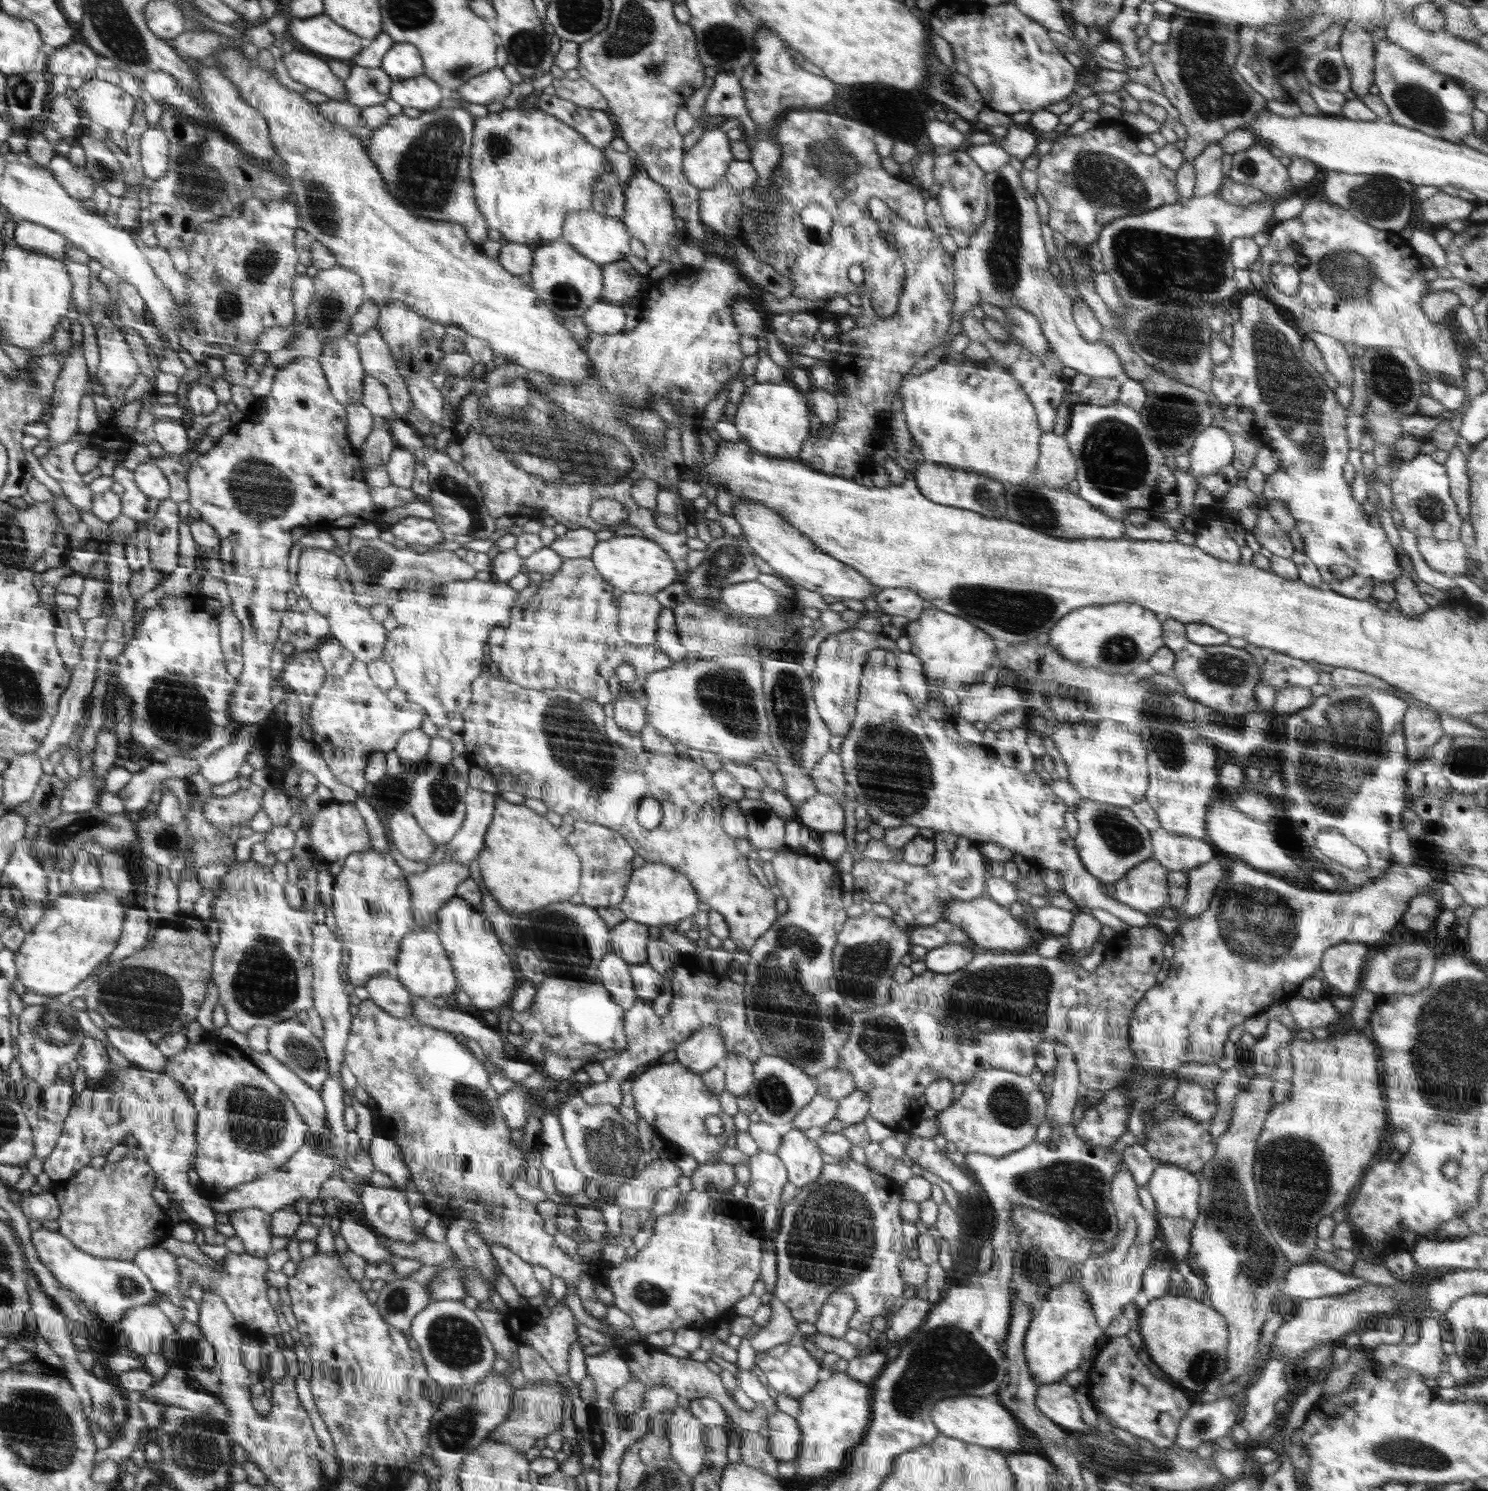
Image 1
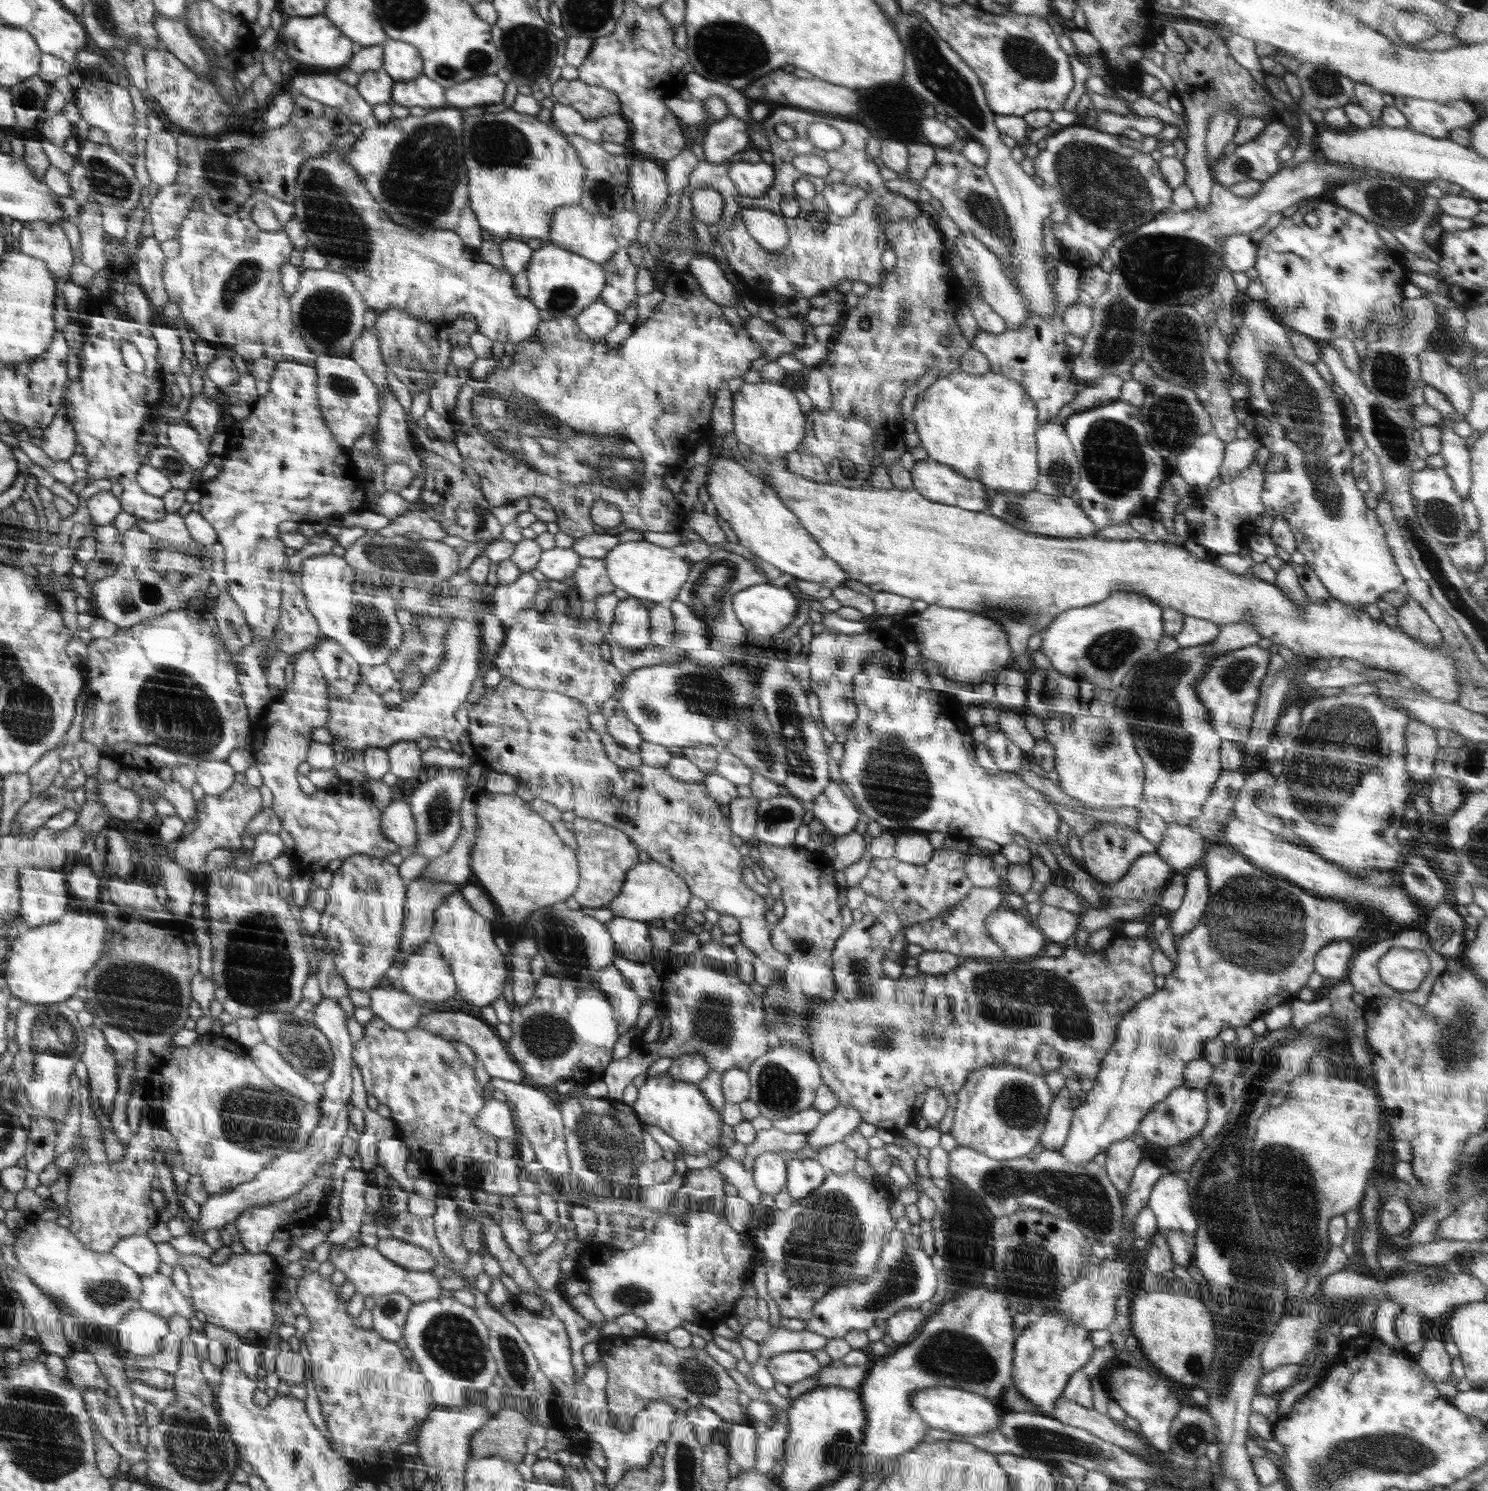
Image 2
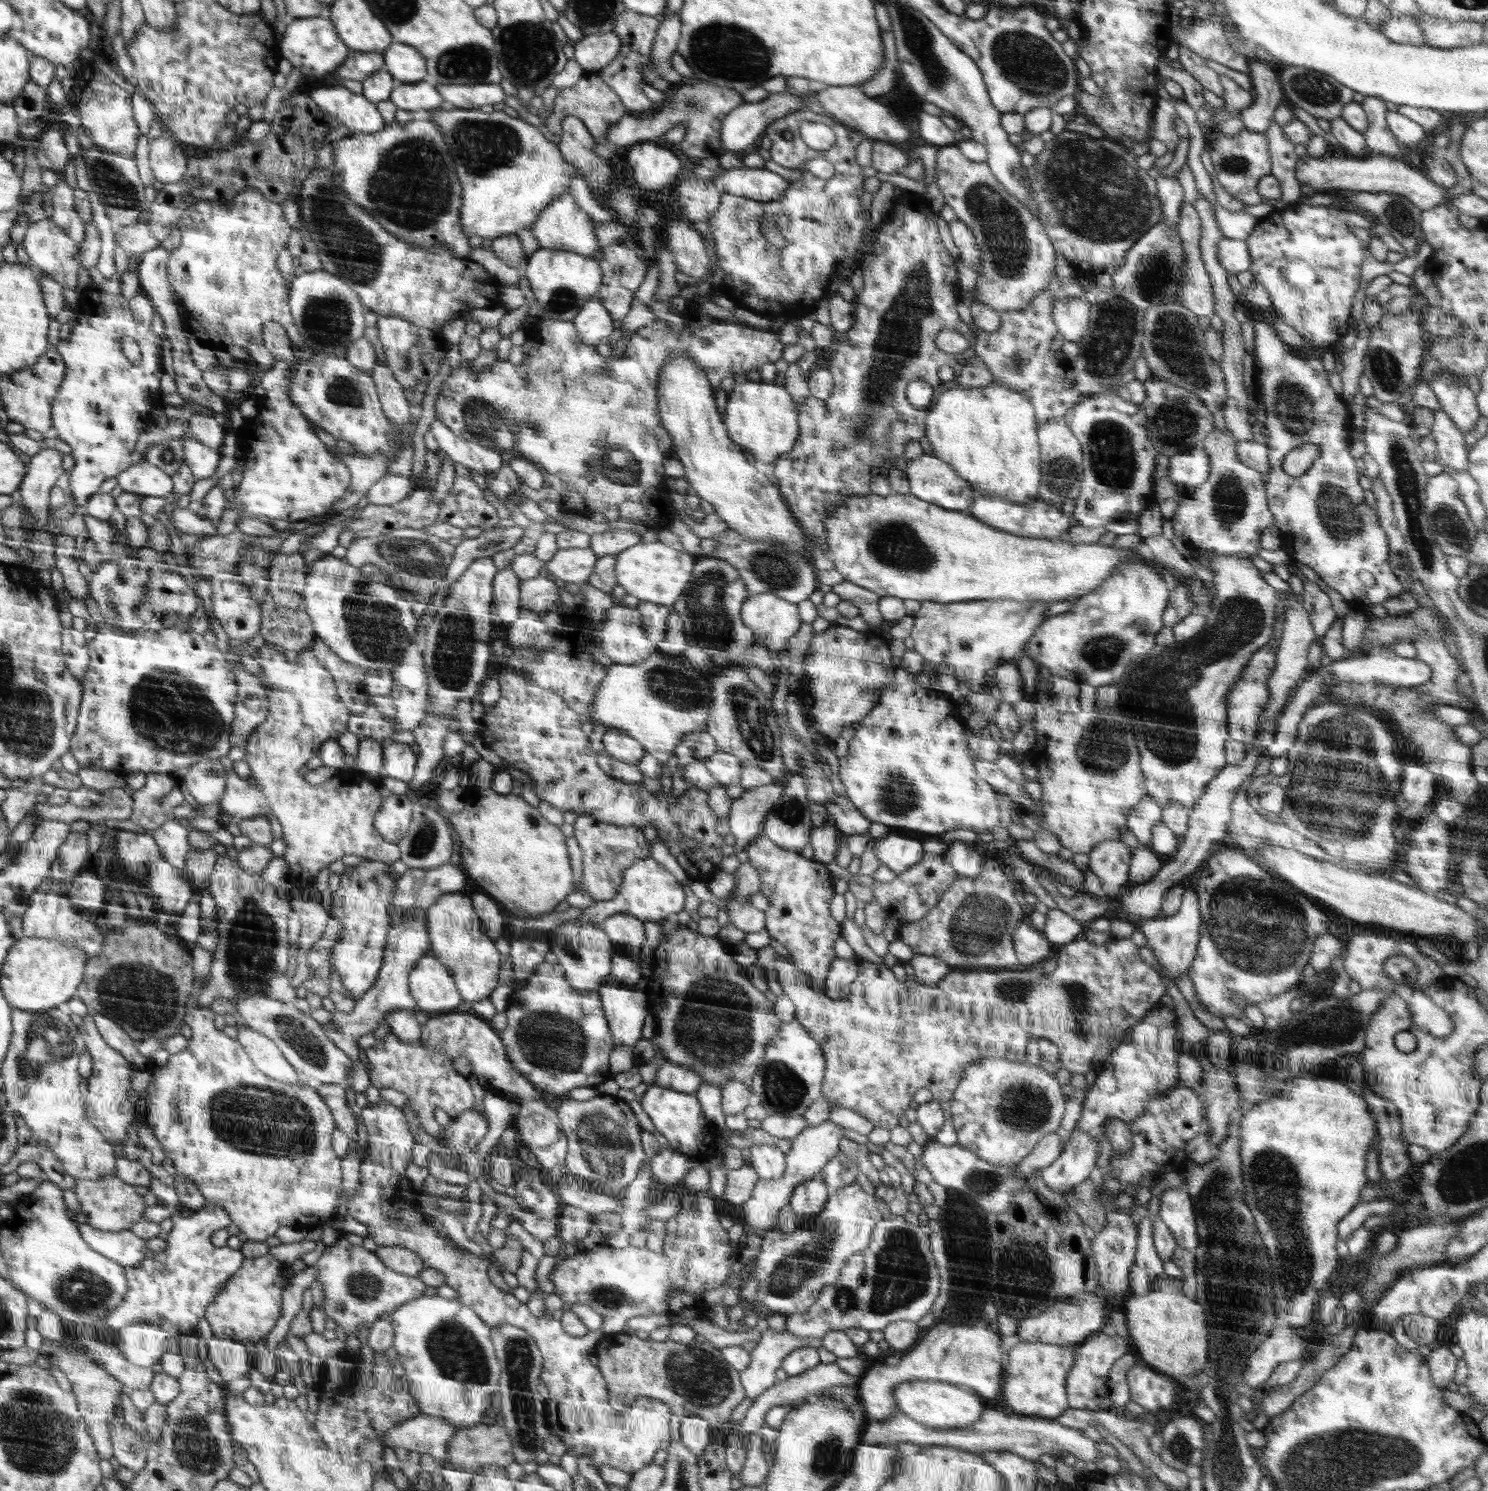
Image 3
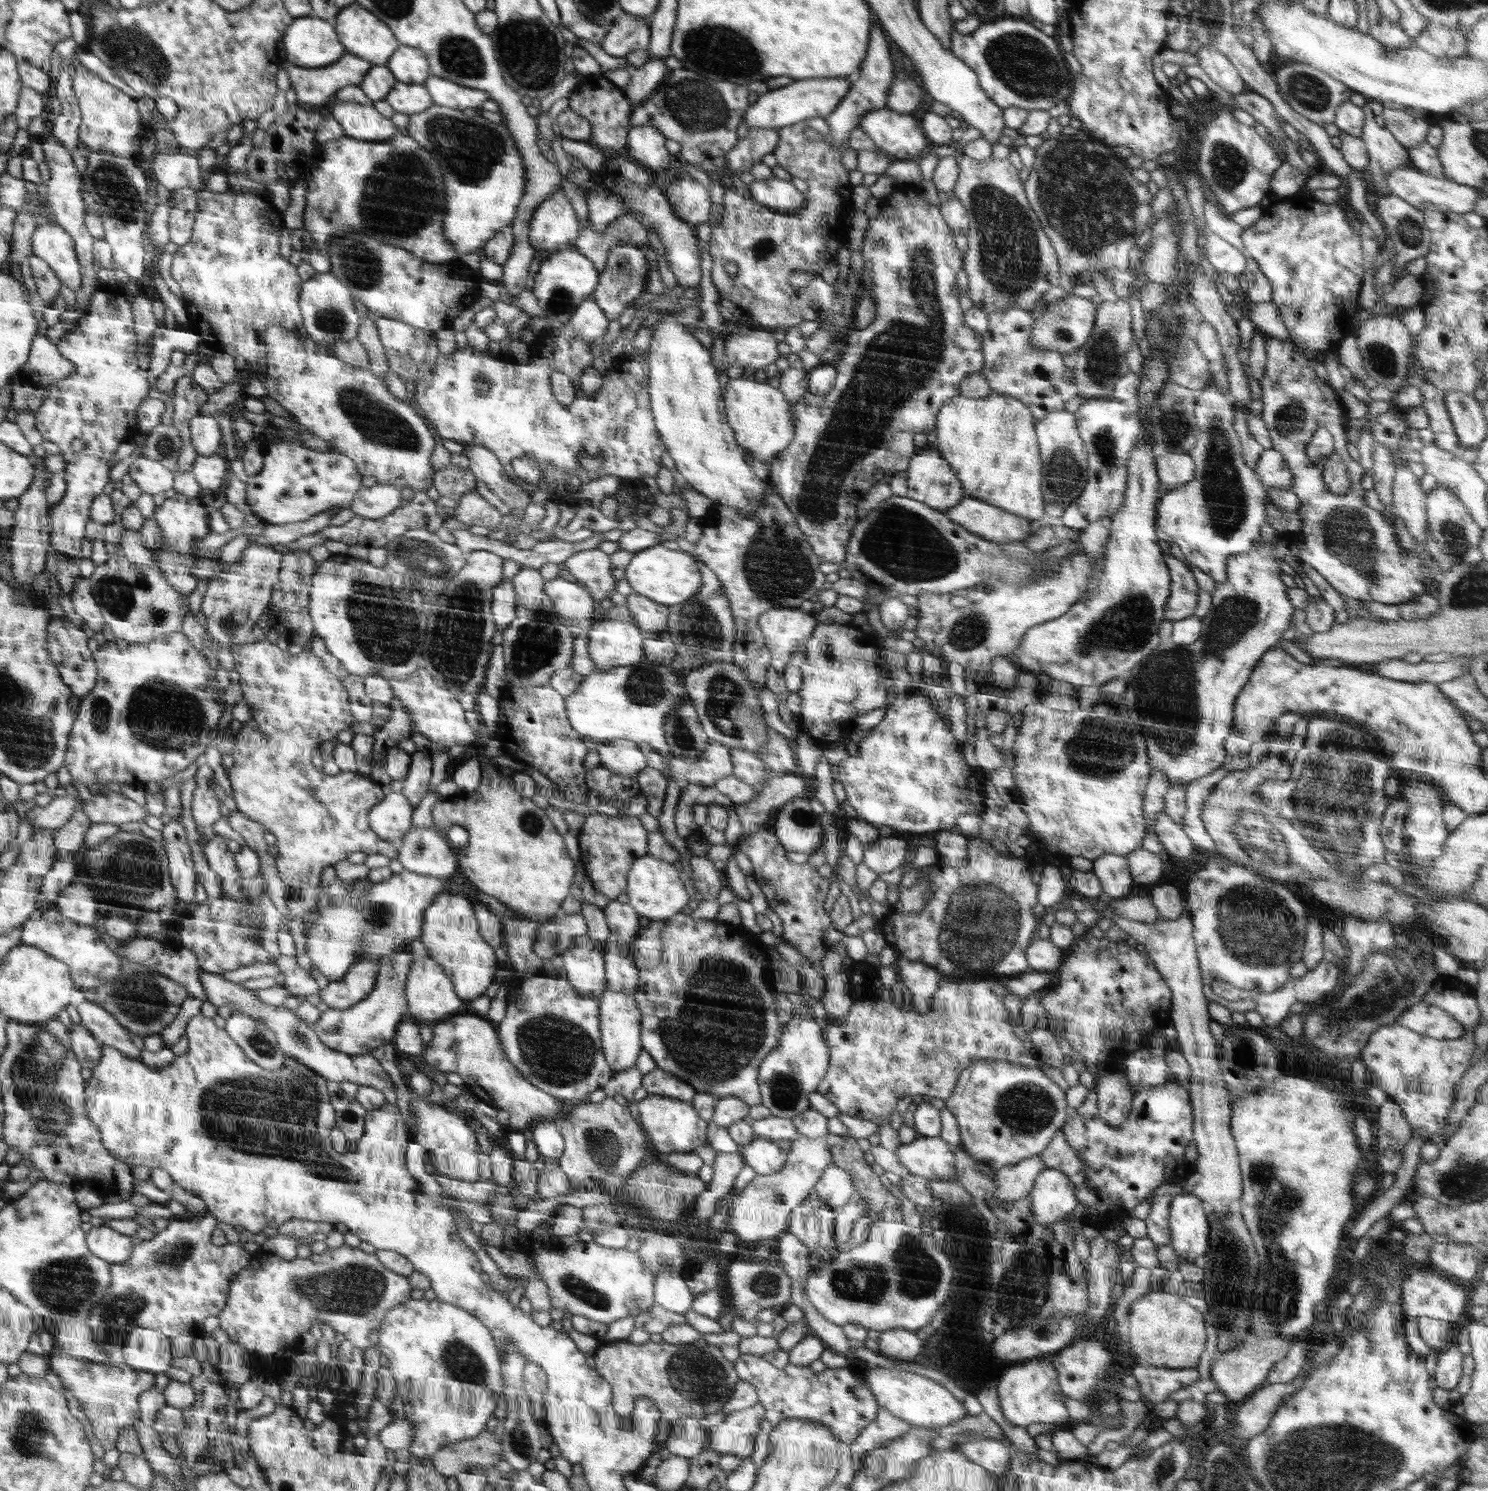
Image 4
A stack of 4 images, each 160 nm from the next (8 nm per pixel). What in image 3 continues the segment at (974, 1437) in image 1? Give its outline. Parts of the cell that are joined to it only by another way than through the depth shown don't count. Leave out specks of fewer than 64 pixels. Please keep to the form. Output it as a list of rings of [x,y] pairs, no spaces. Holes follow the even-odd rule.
[[[914,1380],[903,1382],[893,1392],[900,1412],[907,1414],[916,1422],[938,1429],[960,1429],[972,1426],[989,1406],[983,1397],[961,1386],[942,1381]]]

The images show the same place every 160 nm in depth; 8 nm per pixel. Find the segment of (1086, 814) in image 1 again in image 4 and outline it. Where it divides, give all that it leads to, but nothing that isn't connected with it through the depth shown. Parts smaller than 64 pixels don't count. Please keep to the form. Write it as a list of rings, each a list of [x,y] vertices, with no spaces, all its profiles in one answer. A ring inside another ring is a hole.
[[[1106,853],[1093,860],[1093,863],[1091,872],[1100,880],[1103,892],[1113,899],[1122,899],[1130,894],[1134,880],[1125,856]]]

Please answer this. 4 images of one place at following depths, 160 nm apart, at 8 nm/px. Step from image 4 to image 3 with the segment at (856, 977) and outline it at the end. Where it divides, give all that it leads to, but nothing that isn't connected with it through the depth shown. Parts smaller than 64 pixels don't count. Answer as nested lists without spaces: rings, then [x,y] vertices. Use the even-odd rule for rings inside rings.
[[[1084,936],[1074,939],[1072,942],[1055,948],[1057,967],[1050,974],[1040,972],[1038,968],[1032,970],[957,970],[952,969],[940,982],[935,985],[923,985],[915,976],[907,977],[904,982],[899,982],[894,973],[886,965],[872,963],[866,959],[857,959],[859,973],[857,980],[850,985],[850,994],[846,998],[833,999],[823,993],[816,992],[810,985],[809,976],[803,973],[795,964],[786,961],[778,954],[774,962],[775,971],[778,973],[778,982],[790,1000],[796,1007],[795,1020],[798,1021],[810,1033],[810,1036],[819,1044],[825,1058],[825,1073],[823,1076],[821,1091],[823,1097],[832,1105],[853,1110],[863,1116],[875,1127],[892,1129],[898,1126],[898,1120],[908,1110],[912,1097],[920,1088],[927,1088],[932,1093],[935,1101],[947,1101],[952,1098],[955,1088],[963,1077],[964,1069],[975,1061],[980,1062],[984,1058],[1006,1058],[1011,1061],[1026,1062],[1026,1045],[1031,1038],[1046,1038],[1051,1040],[1059,1050],[1059,1060],[1062,1066],[1072,1073],[1086,1074],[1086,1072],[1102,1072],[1107,1064],[1108,1055],[1125,1039],[1126,1031],[1134,1025],[1140,1024],[1142,1018],[1146,1018],[1146,1012],[1156,1005],[1162,1004],[1160,997],[1166,992],[1165,984],[1161,976],[1156,973],[1142,958],[1137,947],[1131,939],[1111,939],[1108,944],[1095,945],[1086,941]]]

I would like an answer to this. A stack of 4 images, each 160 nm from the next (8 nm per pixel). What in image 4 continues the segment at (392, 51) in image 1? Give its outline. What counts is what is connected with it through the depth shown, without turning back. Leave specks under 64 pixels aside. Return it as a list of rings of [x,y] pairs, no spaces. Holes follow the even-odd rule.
[[[400,44],[397,52],[387,62],[387,67],[393,71],[398,81],[406,84],[422,84],[431,75],[428,56],[413,46]]]

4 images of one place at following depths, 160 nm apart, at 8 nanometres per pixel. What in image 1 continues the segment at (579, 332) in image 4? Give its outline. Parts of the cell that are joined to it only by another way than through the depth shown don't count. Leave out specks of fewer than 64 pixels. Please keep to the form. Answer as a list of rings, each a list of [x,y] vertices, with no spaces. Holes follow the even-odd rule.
[[[605,300],[590,306],[582,318],[584,325],[595,334],[614,335],[625,331],[626,314],[623,307]]]

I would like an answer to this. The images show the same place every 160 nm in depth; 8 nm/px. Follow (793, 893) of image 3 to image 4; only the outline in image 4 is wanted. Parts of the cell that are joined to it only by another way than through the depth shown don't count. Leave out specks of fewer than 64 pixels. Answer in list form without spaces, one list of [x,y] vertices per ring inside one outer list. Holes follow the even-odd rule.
[[[760,829],[754,834],[743,836],[736,845],[735,850],[743,852],[751,860],[754,869],[751,876],[754,877],[756,884],[760,886],[760,890],[764,892],[768,908],[782,921],[781,936],[810,962],[814,970],[824,975],[821,970],[821,962],[828,947],[828,940],[825,937],[824,930],[833,925],[830,914],[825,911],[825,902],[831,885],[831,879],[818,876],[814,866],[810,866],[808,863],[795,864],[790,861],[786,857],[787,850],[784,847],[782,848],[782,846],[778,846],[778,860],[776,860],[776,846],[774,846],[772,834],[768,830]]]

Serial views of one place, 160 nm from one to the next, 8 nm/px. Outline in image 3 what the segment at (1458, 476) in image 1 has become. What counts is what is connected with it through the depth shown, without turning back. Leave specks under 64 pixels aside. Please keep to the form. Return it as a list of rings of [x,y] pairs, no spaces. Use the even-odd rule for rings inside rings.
[[[1441,409],[1434,410],[1433,413],[1435,419],[1430,428],[1434,435],[1439,462],[1454,470],[1467,470],[1470,450],[1466,448],[1463,432]]]

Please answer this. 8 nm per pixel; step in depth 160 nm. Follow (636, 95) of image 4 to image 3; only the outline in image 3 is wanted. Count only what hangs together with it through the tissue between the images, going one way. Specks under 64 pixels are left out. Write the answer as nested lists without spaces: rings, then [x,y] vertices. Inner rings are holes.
[[[668,13],[661,16],[661,26],[650,55],[651,67],[664,80],[670,83],[681,84],[689,82],[689,78],[682,78],[673,68],[671,58],[677,51],[677,44],[681,39],[681,20],[678,13]]]

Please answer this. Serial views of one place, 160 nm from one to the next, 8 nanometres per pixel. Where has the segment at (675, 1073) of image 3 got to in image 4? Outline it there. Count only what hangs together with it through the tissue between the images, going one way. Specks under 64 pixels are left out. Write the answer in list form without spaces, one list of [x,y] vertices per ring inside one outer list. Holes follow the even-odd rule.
[[[658,1067],[643,1076],[641,1086],[649,1094],[664,1095],[683,1101],[691,1101],[697,1093],[693,1086],[675,1077],[670,1071]]]

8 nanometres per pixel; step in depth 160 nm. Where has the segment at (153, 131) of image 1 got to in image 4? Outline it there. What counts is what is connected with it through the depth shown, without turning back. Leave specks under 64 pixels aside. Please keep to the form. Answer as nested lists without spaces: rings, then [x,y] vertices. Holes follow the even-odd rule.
[[[183,149],[175,153],[158,153],[154,157],[153,169],[157,182],[171,192],[186,187],[197,191],[205,189],[197,153]]]

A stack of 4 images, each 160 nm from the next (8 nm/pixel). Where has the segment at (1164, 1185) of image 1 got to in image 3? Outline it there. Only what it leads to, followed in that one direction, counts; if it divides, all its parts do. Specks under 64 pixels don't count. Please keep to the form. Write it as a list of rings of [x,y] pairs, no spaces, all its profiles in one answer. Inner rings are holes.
[[[1181,1187],[1168,1188],[1159,1199],[1158,1217],[1174,1236],[1177,1246],[1186,1250],[1198,1248],[1196,1215],[1187,1191]]]

